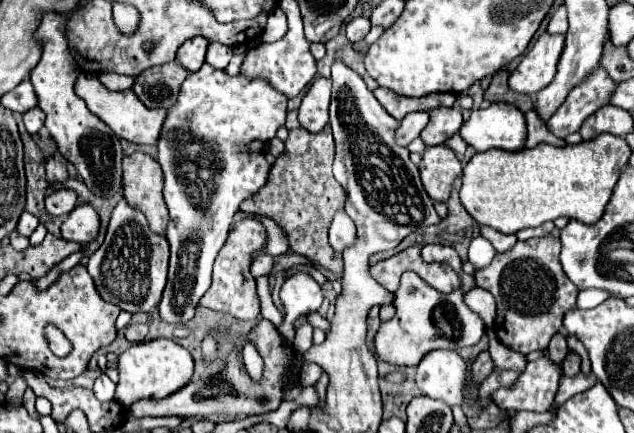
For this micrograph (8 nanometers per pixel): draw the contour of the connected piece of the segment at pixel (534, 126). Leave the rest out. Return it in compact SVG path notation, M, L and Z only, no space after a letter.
M535 107L529 109L525 113L527 119L527 147L535 147L539 143L549 143L549 145L565 145L563 141L559 141L559 137L555 137L549 127L545 127L545 121L537 115Z

